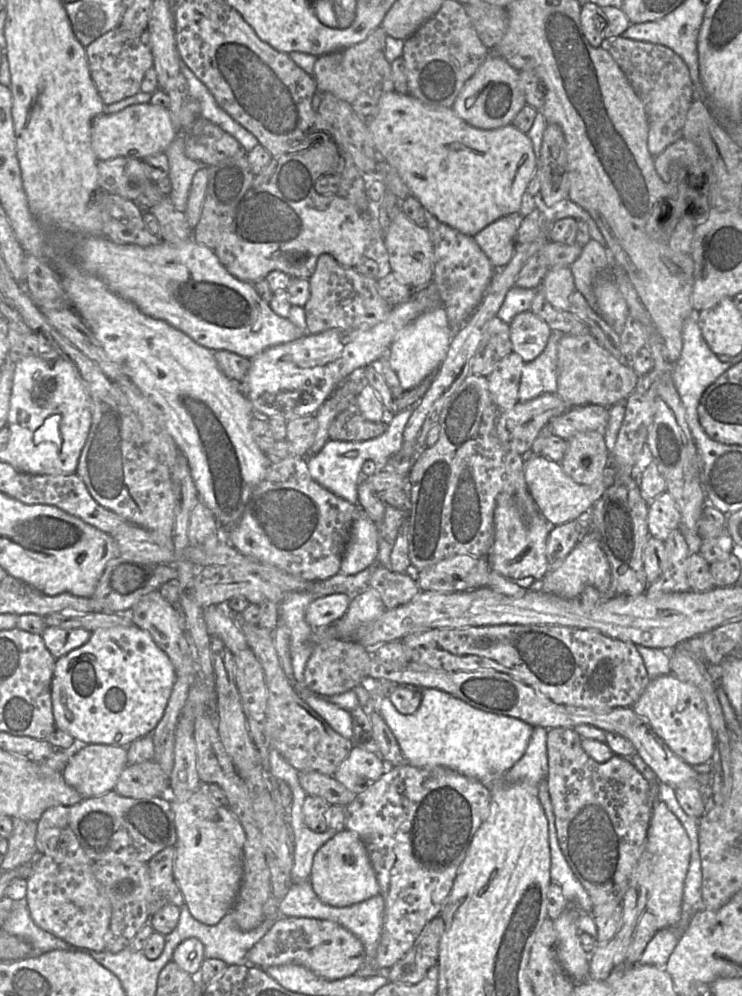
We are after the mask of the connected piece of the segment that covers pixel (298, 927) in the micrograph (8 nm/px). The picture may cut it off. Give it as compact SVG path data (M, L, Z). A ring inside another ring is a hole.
M286 916L278 917L245 956L249 965L268 968L295 964L327 980L351 976L367 961L361 941L343 926L329 920Z

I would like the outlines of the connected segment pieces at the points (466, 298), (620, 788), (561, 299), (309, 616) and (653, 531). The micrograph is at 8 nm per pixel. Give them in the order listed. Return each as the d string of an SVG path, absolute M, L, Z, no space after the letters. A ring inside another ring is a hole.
M427 214L426 228L433 247L432 282L438 289L453 336L480 304L496 269L472 236L440 222L432 214Z
M559 727L551 728L547 731L547 757L548 772L545 779L547 781L549 796L555 817L558 843L567 863L569 864L576 878L587 891L593 907L607 903L621 904L628 889L631 873L645 850L648 829L653 811L653 807L650 805L649 781L646 778L643 778L643 776L625 757L614 755L604 763L598 763L593 760L583 750L581 746L581 736L571 728Z
M570 267L549 268L537 290L542 290L556 309L569 311L569 297L576 290Z
M334 593L313 600L306 609L306 621L314 629L329 626L345 615L350 599L347 594Z
M664 492L649 502L648 529L650 537L661 541L680 528L681 513L673 497Z

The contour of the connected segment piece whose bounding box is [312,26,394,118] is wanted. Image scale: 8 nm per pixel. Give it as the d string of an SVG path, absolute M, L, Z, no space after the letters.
M380 26L358 44L318 56L312 73L317 91L323 94L331 93L348 102L360 116L371 118L381 97L385 93L394 92L391 63L385 58L386 37L387 33Z

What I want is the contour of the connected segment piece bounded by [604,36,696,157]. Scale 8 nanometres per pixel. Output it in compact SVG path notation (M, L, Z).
M618 36L604 43L641 99L648 118L648 150L654 157L683 138L683 128L691 103L696 98L689 69L668 47Z

